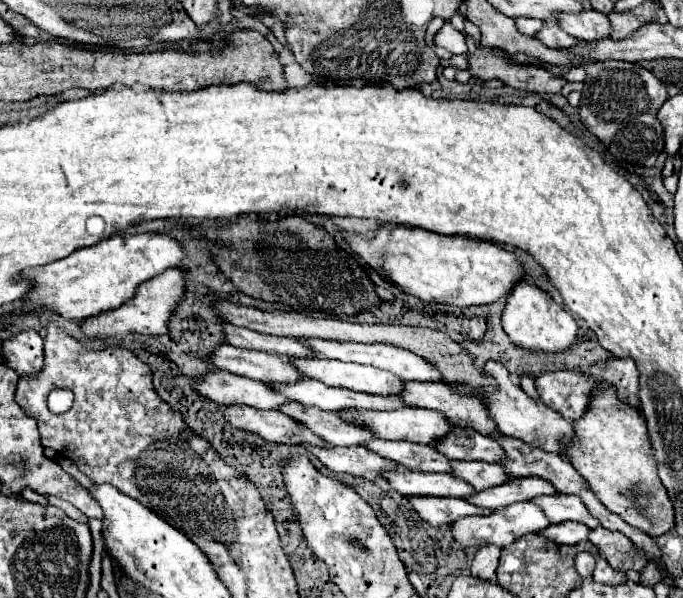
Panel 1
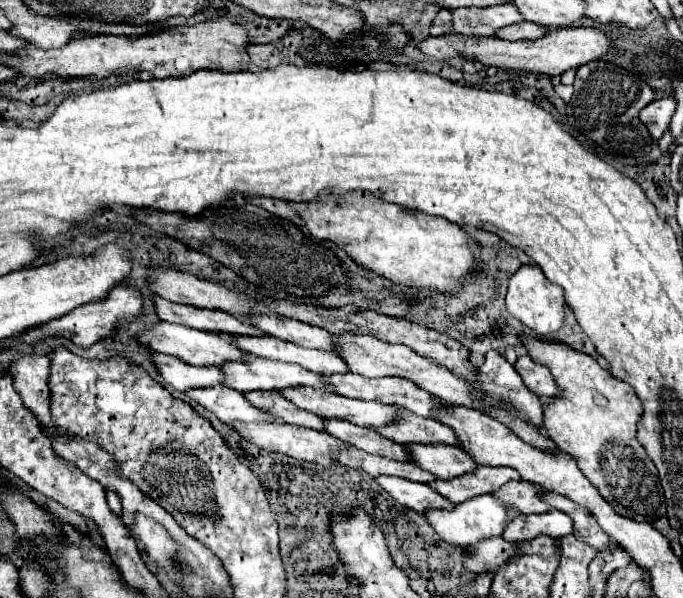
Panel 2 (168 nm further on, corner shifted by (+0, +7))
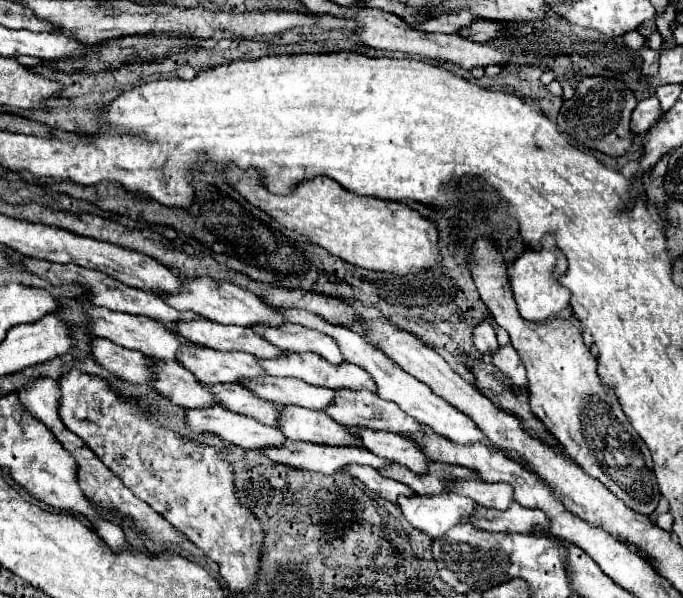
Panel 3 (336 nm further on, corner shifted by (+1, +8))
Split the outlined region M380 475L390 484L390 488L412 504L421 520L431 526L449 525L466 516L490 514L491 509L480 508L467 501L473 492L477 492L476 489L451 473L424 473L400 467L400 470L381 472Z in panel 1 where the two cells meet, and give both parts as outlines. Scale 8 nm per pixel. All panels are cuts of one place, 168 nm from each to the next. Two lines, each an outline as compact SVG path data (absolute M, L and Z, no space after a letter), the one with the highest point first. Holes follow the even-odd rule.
M400 467L400 470L381 472L380 475L390 488L405 498L418 495L467 499L477 492L465 480L451 473L424 473Z
M408 496L407 501L420 516L431 526L443 526L454 523L466 516L490 514L491 509L470 504L467 499L438 496Z

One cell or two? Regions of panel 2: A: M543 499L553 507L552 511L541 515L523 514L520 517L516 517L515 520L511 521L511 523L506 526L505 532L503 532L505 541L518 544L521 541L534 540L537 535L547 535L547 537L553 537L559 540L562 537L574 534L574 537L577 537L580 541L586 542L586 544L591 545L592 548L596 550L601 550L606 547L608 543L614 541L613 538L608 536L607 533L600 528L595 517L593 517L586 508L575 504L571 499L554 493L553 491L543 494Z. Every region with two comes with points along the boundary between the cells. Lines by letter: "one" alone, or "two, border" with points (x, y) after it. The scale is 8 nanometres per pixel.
A: two, border (553, 508), (565, 512), (571, 518), (574, 533)

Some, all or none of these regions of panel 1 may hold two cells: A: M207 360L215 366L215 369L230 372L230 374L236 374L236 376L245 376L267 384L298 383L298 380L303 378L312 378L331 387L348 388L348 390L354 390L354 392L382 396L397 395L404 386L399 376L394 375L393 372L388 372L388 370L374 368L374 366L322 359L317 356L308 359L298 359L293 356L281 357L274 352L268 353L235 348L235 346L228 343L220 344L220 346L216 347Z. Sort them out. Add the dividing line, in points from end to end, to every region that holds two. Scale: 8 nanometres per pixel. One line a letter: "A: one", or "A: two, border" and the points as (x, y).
A: two, border (282, 357), (293, 366), (303, 377)

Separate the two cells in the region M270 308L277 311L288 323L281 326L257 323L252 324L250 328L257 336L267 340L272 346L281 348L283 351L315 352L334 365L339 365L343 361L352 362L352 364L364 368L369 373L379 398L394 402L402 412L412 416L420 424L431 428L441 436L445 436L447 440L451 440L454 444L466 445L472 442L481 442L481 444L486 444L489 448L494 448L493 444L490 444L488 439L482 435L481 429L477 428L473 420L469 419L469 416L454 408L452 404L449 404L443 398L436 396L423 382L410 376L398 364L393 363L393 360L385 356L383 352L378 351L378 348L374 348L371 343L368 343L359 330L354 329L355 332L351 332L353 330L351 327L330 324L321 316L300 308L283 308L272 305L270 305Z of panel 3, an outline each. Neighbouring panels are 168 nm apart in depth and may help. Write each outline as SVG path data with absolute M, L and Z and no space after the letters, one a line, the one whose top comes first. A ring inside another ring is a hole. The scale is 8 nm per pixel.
M270 305L273 311L285 318L288 323L298 324L305 326L305 328L312 328L323 332L327 336L337 342L341 355L346 362L352 362L356 366L364 368L373 380L374 387L376 387L376 394L383 400L388 402L394 402L397 406L405 412L408 416L412 416L417 422L424 426L431 428L437 434L445 436L447 440L451 440L454 444L471 444L472 442L481 442L486 444L489 448L494 448L493 444L488 442L488 439L481 433L481 429L477 428L477 425L473 420L469 419L464 412L454 408L452 404L449 404L443 398L436 396L436 394L428 388L423 382L417 380L417 378L410 376L408 372L405 372L403 368L398 364L393 363L393 360L385 356L383 352L378 351L378 348L374 348L371 343L366 341L359 330L354 329L355 332L351 332L353 328L340 326L340 324L330 324L327 320L317 316L317 314L309 313L307 310L300 308L283 308Z
M257 323L250 326L261 339L283 351L315 352L331 364L339 365L344 359L340 349L331 336L323 332L305 328L298 324L287 323L275 326L267 323Z

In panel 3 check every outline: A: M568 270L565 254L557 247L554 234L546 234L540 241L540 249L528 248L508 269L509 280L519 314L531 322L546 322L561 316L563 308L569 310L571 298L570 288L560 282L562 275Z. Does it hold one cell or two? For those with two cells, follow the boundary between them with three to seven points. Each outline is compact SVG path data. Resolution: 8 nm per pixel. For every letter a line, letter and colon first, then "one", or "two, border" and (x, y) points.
A: one

